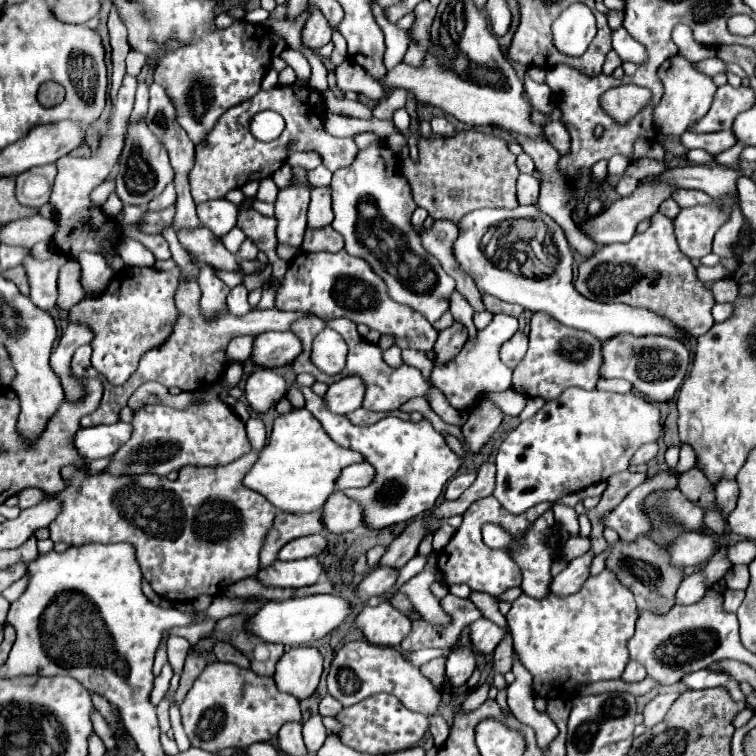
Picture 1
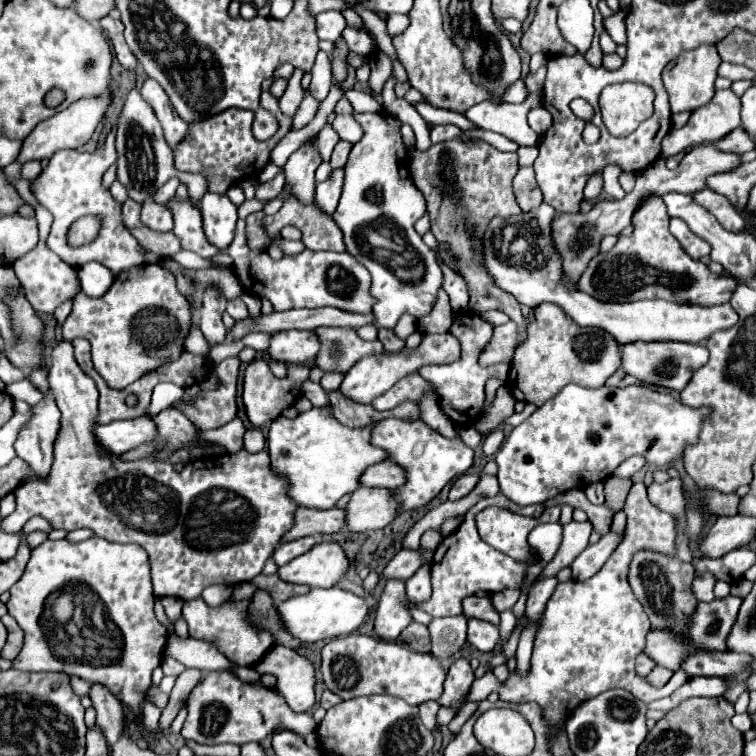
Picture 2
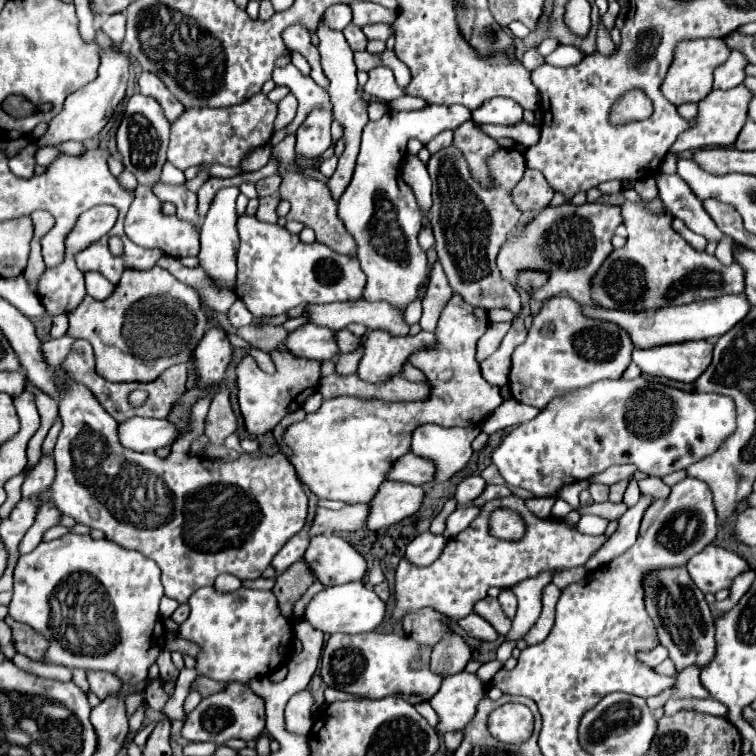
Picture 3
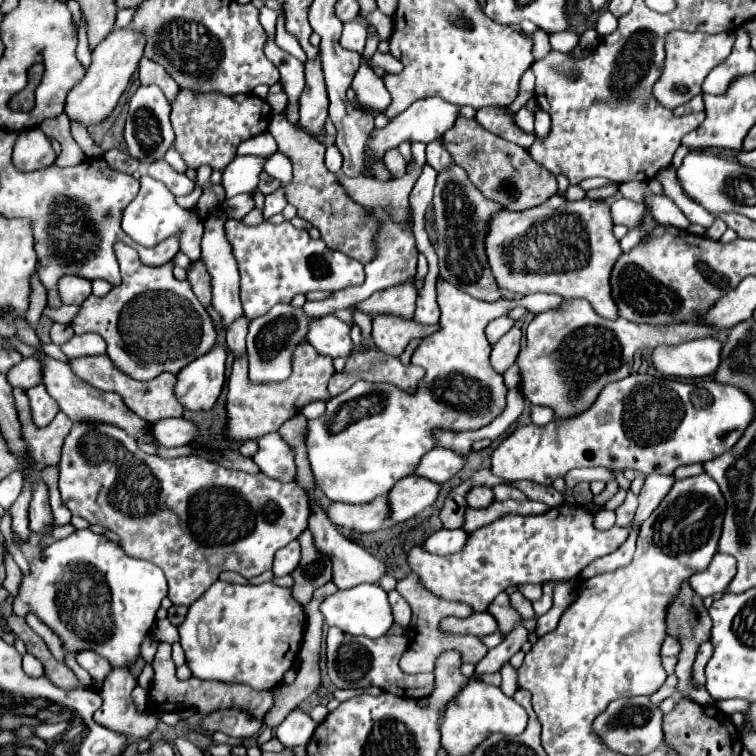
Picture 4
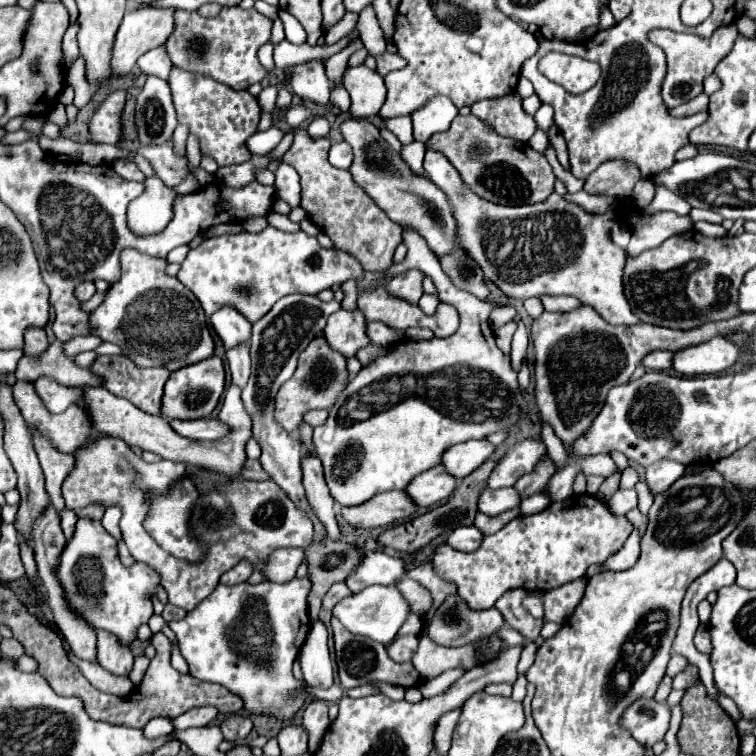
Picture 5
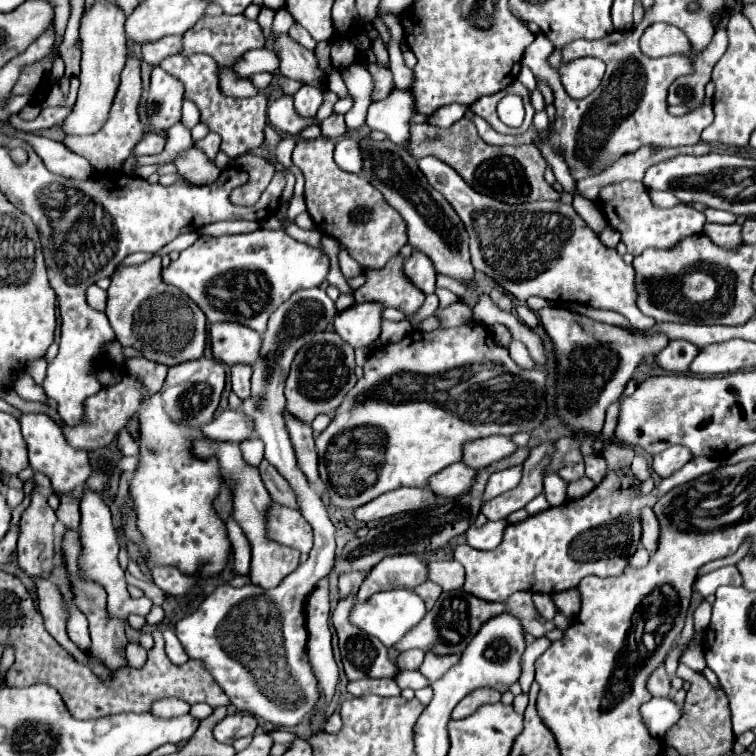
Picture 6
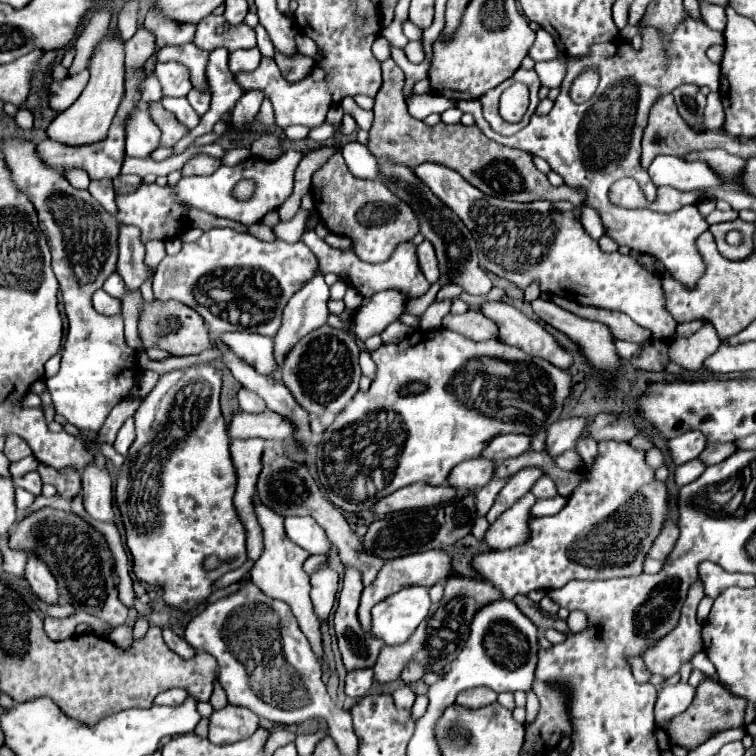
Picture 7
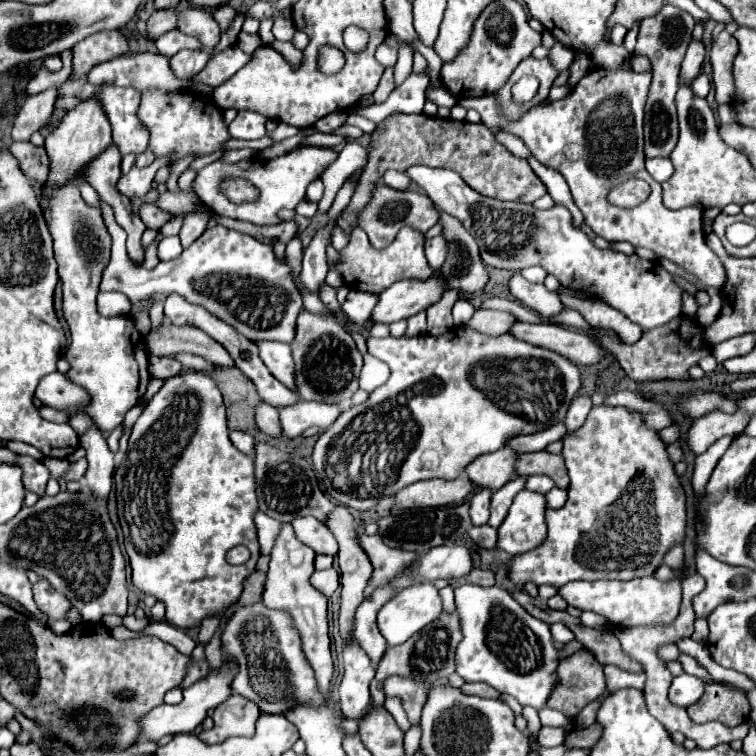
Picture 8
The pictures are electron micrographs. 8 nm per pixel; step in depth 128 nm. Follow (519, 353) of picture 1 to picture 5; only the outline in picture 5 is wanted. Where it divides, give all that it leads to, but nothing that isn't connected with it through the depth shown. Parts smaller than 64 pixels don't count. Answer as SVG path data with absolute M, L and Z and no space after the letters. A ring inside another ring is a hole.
M496 306L496 308L492 310L492 314L490 314L490 326L496 330L496 328L500 328L502 324L514 320L514 316L516 316L516 310L514 310L512 306Z

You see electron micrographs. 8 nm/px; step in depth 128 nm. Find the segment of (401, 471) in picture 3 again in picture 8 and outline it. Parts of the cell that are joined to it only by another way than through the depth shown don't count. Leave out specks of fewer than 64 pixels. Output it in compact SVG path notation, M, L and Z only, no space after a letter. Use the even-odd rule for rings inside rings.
M564 422L554 424L552 428L546 428L544 432L534 432L528 436L516 436L516 440L510 440L506 446L512 446L516 452L538 452L544 450L548 444L562 440L566 434L566 426Z

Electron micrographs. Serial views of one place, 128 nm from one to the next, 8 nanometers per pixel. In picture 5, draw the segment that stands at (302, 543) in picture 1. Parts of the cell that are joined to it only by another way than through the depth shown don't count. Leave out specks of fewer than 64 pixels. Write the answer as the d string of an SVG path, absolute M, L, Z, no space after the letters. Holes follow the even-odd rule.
M278 548L274 550L264 564L264 576L270 582L288 582L296 576L296 568L300 566L304 552L298 548Z

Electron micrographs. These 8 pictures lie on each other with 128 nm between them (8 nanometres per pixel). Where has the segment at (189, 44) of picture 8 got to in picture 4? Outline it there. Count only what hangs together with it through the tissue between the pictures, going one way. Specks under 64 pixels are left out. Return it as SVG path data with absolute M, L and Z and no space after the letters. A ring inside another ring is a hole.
M180 88L172 102L172 128L176 134L174 146L184 156L190 168L200 168L202 164L214 170L224 170L234 158L240 142L258 136L268 130L272 110L266 100L254 94L226 96L220 92L194 92Z

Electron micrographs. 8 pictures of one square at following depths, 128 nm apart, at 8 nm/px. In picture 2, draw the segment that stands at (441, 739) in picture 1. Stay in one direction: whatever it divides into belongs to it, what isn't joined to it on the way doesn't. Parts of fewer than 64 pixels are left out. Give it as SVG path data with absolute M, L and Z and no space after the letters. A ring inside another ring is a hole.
M424 702L418 708L420 708L420 718L422 718L424 726L428 730L434 730L434 718L436 718L436 712L438 712L440 706L436 702Z

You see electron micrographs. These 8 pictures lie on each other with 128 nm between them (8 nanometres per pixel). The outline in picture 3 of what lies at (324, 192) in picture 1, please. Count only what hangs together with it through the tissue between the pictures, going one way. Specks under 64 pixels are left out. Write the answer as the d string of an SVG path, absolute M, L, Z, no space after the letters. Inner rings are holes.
M322 20L318 22L318 28L316 28L316 36L320 38L320 44L318 44L318 50L320 50L320 56L322 56L322 70L324 74L328 76L330 80L330 86L328 86L328 96L330 96L330 102L332 102L332 116L336 122L342 124L344 128L344 140L346 140L346 146L344 146L344 152L340 156L340 162L338 162L338 168L336 172L332 174L330 182L328 182L328 188L332 188L332 196L340 198L342 192L346 190L346 186L350 184L350 178L352 178L352 172L354 172L354 166L356 166L356 156L358 156L358 144L360 144L360 136L362 136L362 128L368 124L368 102L364 102L358 94L358 82L356 82L356 64L354 64L354 52L350 50L348 42L344 40L344 34L338 32L338 30L332 30L330 26L322 24Z

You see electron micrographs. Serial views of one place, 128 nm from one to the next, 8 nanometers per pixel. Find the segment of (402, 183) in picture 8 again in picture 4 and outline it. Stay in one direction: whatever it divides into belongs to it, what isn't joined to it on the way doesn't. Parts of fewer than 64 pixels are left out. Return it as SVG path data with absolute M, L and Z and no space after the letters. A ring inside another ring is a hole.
M328 146L326 150L326 166L330 172L340 172L342 168L342 154L336 146Z

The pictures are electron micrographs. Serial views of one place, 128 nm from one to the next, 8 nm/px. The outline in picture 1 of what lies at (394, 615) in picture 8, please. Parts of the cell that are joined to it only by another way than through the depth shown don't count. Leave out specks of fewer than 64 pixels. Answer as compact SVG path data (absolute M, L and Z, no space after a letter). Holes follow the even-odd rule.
M310 594L302 598L290 598L284 602L266 602L256 616L248 622L248 632L260 636L268 642L278 642L284 646L304 646L314 640L328 636L332 630L344 624L350 616L348 600L334 596L334 594Z

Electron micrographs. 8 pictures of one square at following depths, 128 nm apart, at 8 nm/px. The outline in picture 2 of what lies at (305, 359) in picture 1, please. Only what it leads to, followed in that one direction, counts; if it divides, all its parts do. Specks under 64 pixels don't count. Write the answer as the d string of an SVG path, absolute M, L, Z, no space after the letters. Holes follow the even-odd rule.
M318 328L322 350L316 358L316 366L324 372L348 372L362 356L382 352L380 340L366 342L352 328ZM332 350L338 350L338 356L332 356ZM414 372L414 374L408 374L408 378L396 382L396 384L394 384L388 392L384 392L382 396L378 396L378 398L372 402L372 406L374 406L376 410L390 410L390 408L398 406L398 404L404 402L404 400L414 400L414 402L418 402L420 396L422 396L426 390L430 390L430 388L432 388L432 384L426 382L418 372Z

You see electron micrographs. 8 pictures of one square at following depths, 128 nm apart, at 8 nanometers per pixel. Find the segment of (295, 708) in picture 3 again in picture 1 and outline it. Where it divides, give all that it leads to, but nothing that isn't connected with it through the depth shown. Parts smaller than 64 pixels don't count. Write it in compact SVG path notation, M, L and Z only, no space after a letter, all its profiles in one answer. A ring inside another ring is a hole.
M312 646L288 648L276 664L276 686L298 700L310 698L322 676L322 656Z

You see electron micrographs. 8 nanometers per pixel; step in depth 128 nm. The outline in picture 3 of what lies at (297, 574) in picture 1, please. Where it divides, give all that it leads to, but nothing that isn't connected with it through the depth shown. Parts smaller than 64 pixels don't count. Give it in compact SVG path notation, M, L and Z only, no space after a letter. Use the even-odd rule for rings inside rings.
M334 534L312 536L304 558L324 586L362 580L368 568L364 556L344 538Z

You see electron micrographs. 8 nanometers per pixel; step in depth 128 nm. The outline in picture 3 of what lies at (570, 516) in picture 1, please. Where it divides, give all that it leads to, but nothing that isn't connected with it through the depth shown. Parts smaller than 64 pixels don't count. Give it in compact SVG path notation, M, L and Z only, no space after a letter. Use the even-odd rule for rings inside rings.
M582 516L578 522L578 528L584 534L604 534L606 526L608 526L608 520L600 516ZM544 572L536 578L528 578L512 586L512 592L518 598L518 612L512 620L512 628L506 634L506 640L518 642L532 628L532 624L536 622L542 610L542 590L550 580L552 580L552 572Z

